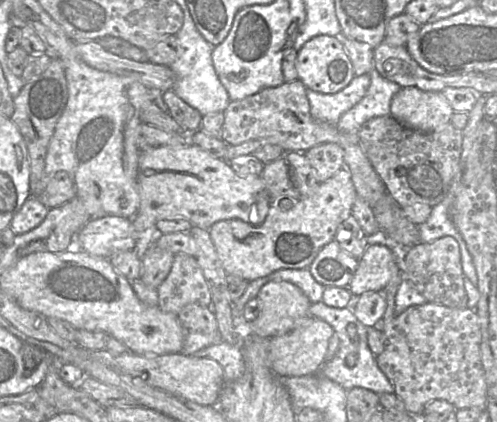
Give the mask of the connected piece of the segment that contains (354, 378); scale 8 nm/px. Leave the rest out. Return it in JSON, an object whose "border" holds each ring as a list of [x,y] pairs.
{"border":[[[314,302],[309,312],[314,318],[324,320],[334,329],[338,336],[338,348],[333,357],[324,365],[322,374],[330,380],[340,384],[344,389],[349,390],[355,387],[369,389],[377,394],[394,392],[388,377],[379,368],[374,353],[367,346],[367,333],[370,328],[380,331],[382,325],[367,326],[361,323],[354,315],[352,309],[335,308],[323,302]]]}

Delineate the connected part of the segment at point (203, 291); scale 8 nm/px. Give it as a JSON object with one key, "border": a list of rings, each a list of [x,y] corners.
{"border":[[[175,254],[166,279],[156,288],[157,306],[164,312],[178,314],[188,304],[211,304],[211,293],[197,260],[188,254]]]}

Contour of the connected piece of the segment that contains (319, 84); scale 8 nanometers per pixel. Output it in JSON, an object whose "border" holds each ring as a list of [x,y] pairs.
{"border":[[[319,35],[308,40],[298,51],[295,67],[298,80],[306,89],[334,94],[345,88],[355,77],[353,65],[342,42],[335,36]]]}

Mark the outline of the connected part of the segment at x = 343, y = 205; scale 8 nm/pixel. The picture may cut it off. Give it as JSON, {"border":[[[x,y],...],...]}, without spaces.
{"border":[[[344,166],[307,196],[286,196],[272,202],[260,225],[239,219],[221,220],[208,232],[226,273],[250,282],[280,269],[308,268],[320,250],[334,240],[340,224],[352,214],[357,198],[351,173]]]}

